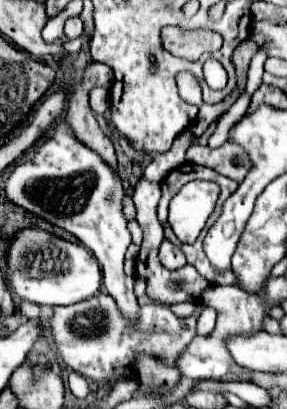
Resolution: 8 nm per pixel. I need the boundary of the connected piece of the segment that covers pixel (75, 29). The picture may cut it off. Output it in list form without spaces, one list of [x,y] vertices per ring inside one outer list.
[[[76,17],[76,20],[72,20],[72,22],[68,22],[68,29],[64,29],[64,33],[68,40],[75,40],[75,38],[79,38],[79,36],[83,36],[83,22],[79,17]]]

